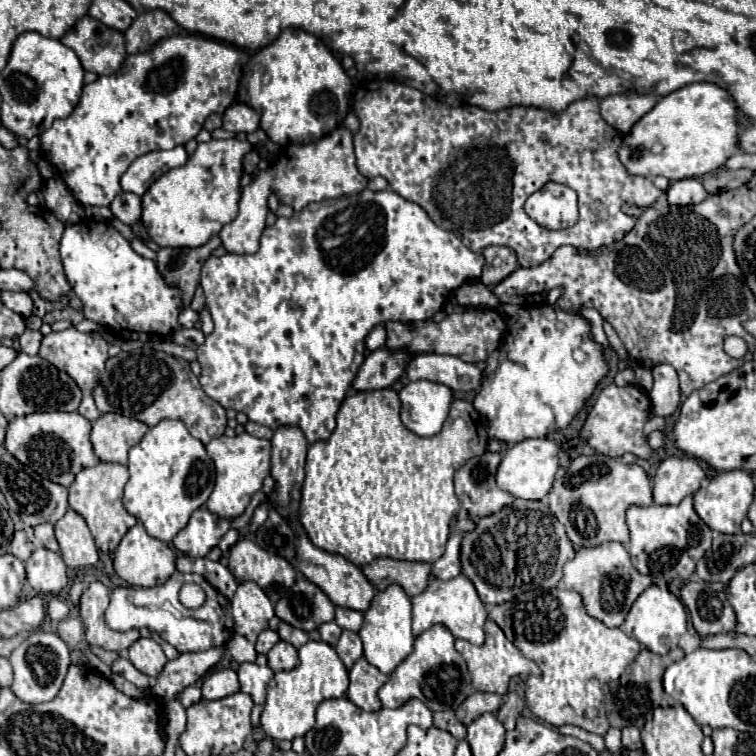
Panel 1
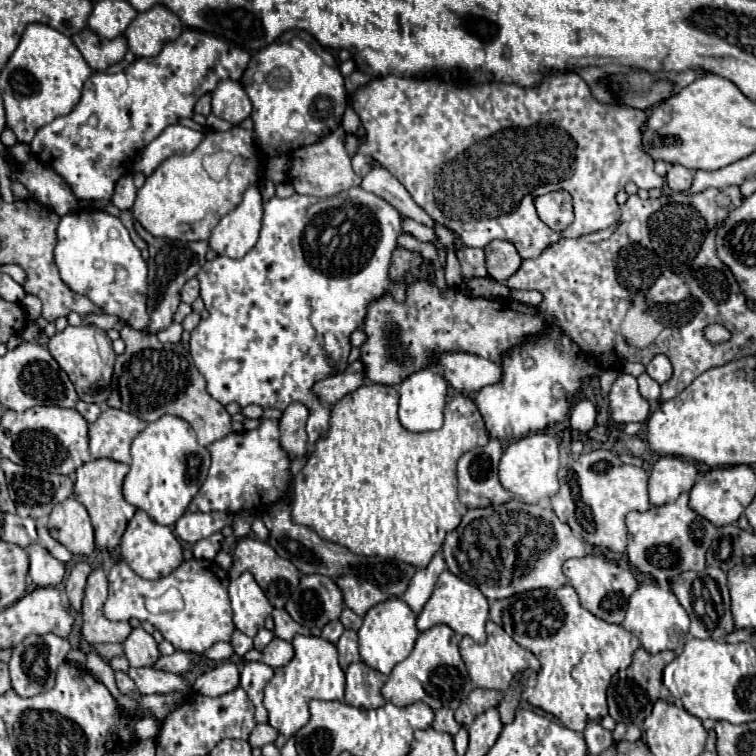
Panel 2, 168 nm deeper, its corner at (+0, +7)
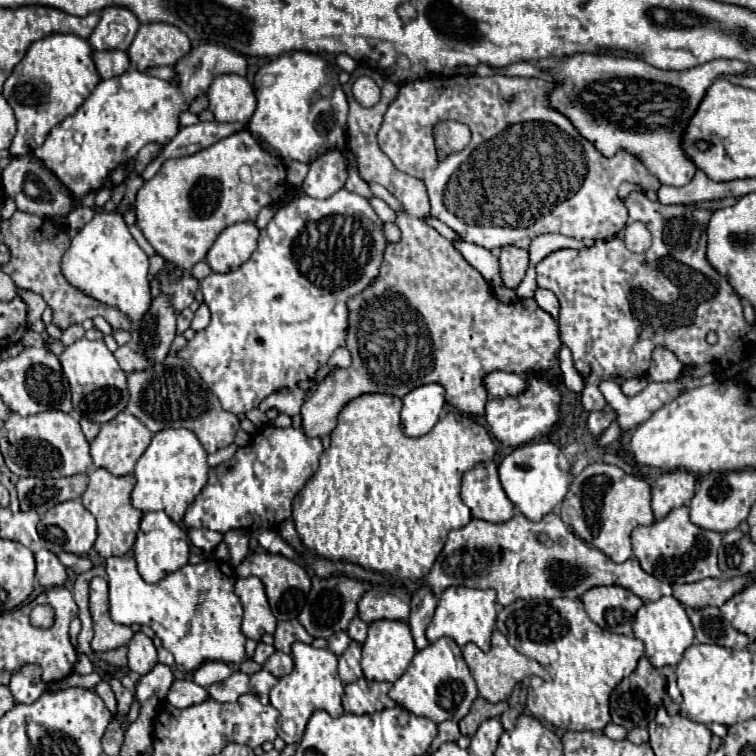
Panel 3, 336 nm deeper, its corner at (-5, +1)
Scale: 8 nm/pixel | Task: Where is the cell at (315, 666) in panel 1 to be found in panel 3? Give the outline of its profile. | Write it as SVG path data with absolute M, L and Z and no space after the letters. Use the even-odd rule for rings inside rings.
M295 642L293 644L293 662L295 668L291 674L279 678L279 682L271 688L271 704L279 710L279 720L277 720L277 734L287 742L287 744L297 744L305 732L305 726L313 714L313 710L327 710L331 716L341 716L343 714L343 696L345 696L345 684L341 682L337 674L337 656L325 648L313 648L311 644ZM285 720L293 720L297 724L295 736L287 736L281 730L281 724Z

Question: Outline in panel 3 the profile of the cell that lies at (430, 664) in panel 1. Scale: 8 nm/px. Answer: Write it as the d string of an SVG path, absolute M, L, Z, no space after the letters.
M439 638L423 650L417 650L405 674L393 684L389 696L415 716L425 716L433 722L459 722L477 698L475 680L463 660L461 648L451 638Z

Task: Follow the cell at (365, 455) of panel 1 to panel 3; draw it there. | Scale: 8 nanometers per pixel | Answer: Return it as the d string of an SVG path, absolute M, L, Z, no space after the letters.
M361 394L359 398L351 400L339 414L339 422L335 426L335 430L331 432L331 446L329 450L323 452L321 456L321 466L319 470L313 474L313 478L307 480L307 484L303 486L303 490L295 496L293 500L293 522L295 522L295 528L297 528L297 534L301 536L303 544L311 550L315 550L317 554L329 558L329 560L349 560L349 562L355 562L355 564L361 564L363 568L369 568L369 570L377 570L377 572L385 572L385 574L391 574L399 580L407 580L407 582L417 582L417 580L423 580L429 572L431 572L431 566L435 562L435 558L439 556L439 552L443 550L445 546L445 540L447 540L447 534L449 530L453 528L463 528L467 522L471 520L471 511L461 500L459 492L461 492L461 476L463 472L467 472L469 468L473 468L475 464L479 462L485 462L485 460L491 460L495 456L495 444L489 436L489 432L475 422L473 416L469 414L463 414L459 410L453 410L449 412L447 416L443 416L435 428L425 436L418 438L409 438L401 432L401 426L399 426L399 412L401 412L401 398L395 398L395 396L389 396L389 394Z

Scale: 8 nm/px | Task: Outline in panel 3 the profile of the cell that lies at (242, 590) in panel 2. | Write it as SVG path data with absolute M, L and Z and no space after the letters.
M237 578L235 594L243 606L243 634L255 642L263 634L275 632L275 616L271 614L263 584L259 578Z

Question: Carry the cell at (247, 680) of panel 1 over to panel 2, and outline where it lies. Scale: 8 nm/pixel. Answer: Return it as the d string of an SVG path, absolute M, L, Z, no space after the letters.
M246 662L242 668L240 686L246 690L248 698L256 706L256 722L268 722L268 712L262 704L262 696L264 696L264 686L272 676L274 670L264 662Z

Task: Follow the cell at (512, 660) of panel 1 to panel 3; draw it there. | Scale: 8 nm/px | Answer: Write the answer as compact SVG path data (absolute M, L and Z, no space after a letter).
M493 630L491 650L489 652L481 652L475 644L469 642L463 648L463 656L465 656L465 662L467 662L471 674L473 674L475 682L477 682L479 696L485 698L485 700L489 700L489 702L503 702L503 700L507 700L509 694L511 694L511 690L513 690L513 686L517 682L521 682L523 678L527 678L527 676L539 676L543 680L549 680L551 678L547 674L547 670L539 662L535 662L535 660L523 656L521 652L517 652L499 630Z

